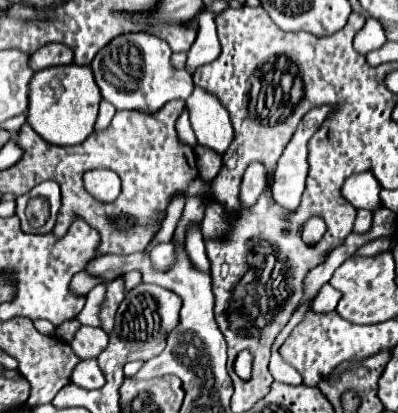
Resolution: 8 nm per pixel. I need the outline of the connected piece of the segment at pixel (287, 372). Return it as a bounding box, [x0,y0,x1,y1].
[269,350,302,385]

